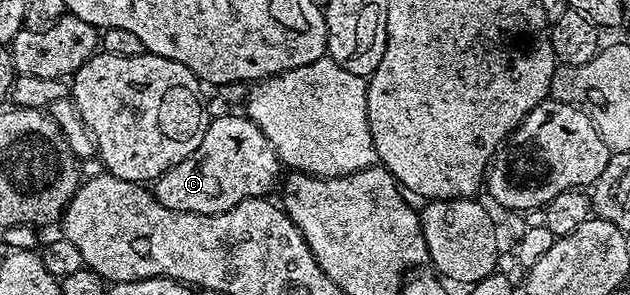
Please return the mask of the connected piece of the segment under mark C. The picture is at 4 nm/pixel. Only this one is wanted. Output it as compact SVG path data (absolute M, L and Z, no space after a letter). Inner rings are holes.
M229 114L211 119L204 130L204 138L200 138L200 146L196 146L196 150L192 150L192 154L188 154L184 162L176 162L176 166L172 166L163 176L153 181L152 191L160 206L168 206L168 210L184 210L201 216L211 216L217 212L229 212L245 200L265 197L266 191L274 183L279 183L278 168L280 169L278 154L268 138L264 138L260 126L252 123L245 114Z

